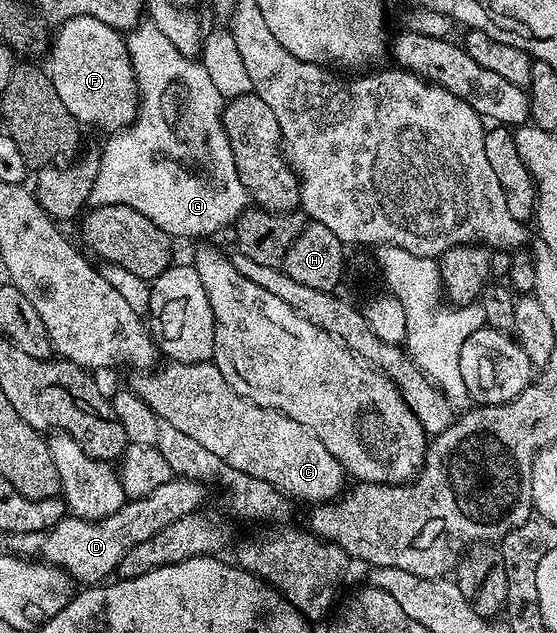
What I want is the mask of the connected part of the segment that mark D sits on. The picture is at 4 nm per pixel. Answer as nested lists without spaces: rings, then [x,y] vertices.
[[[175,476],[168,483],[156,487],[156,491],[143,497],[127,500],[122,509],[98,521],[86,521],[84,518],[67,515],[58,526],[50,530],[48,536],[43,540],[41,556],[51,565],[62,566],[79,586],[93,587],[105,582],[109,578],[106,576],[117,570],[120,559],[124,559],[124,555],[128,551],[132,551],[132,547],[136,547],[136,543],[144,543],[144,539],[152,539],[152,535],[156,535],[156,531],[164,531],[164,527],[168,527],[168,523],[176,523],[176,519],[184,519],[184,515],[199,512],[203,508],[202,500],[206,497],[206,493],[202,489],[205,488],[201,481]]]

